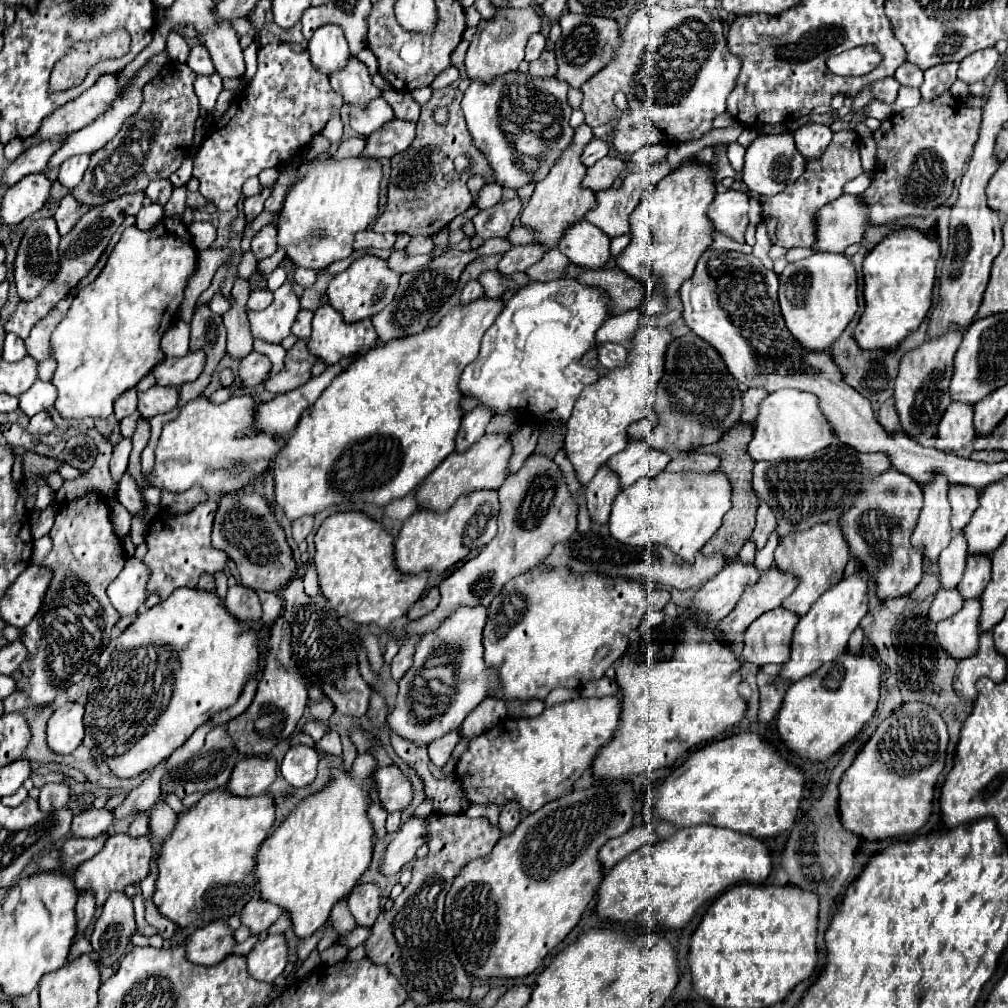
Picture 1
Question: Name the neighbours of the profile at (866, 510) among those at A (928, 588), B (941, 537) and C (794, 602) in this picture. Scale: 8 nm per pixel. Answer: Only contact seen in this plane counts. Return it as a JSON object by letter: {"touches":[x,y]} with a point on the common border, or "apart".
{"A":{"touches":[916,584]},"B":{"touches":[916,526]},"C":{"touches":[844,538]}}

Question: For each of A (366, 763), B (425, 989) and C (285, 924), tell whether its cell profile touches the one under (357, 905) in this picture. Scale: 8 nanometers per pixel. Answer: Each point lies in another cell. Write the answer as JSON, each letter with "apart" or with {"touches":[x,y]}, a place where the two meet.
{"A":{"touches":[352,890]},"B":{"touches":[376,919]},"C":"apart"}

